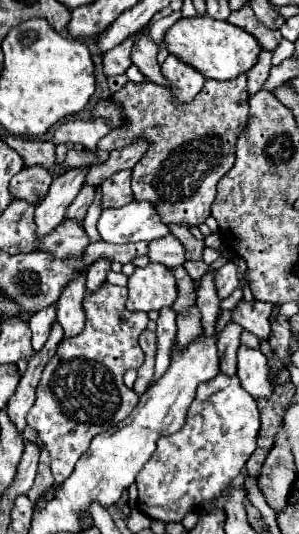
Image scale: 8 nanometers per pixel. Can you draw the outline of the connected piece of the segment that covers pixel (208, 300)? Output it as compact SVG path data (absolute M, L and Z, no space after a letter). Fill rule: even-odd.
M211 270L201 278L201 286L197 290L197 308L201 312L201 322L203 322L205 334L215 334L219 302L221 302L219 294L215 290L215 270Z

